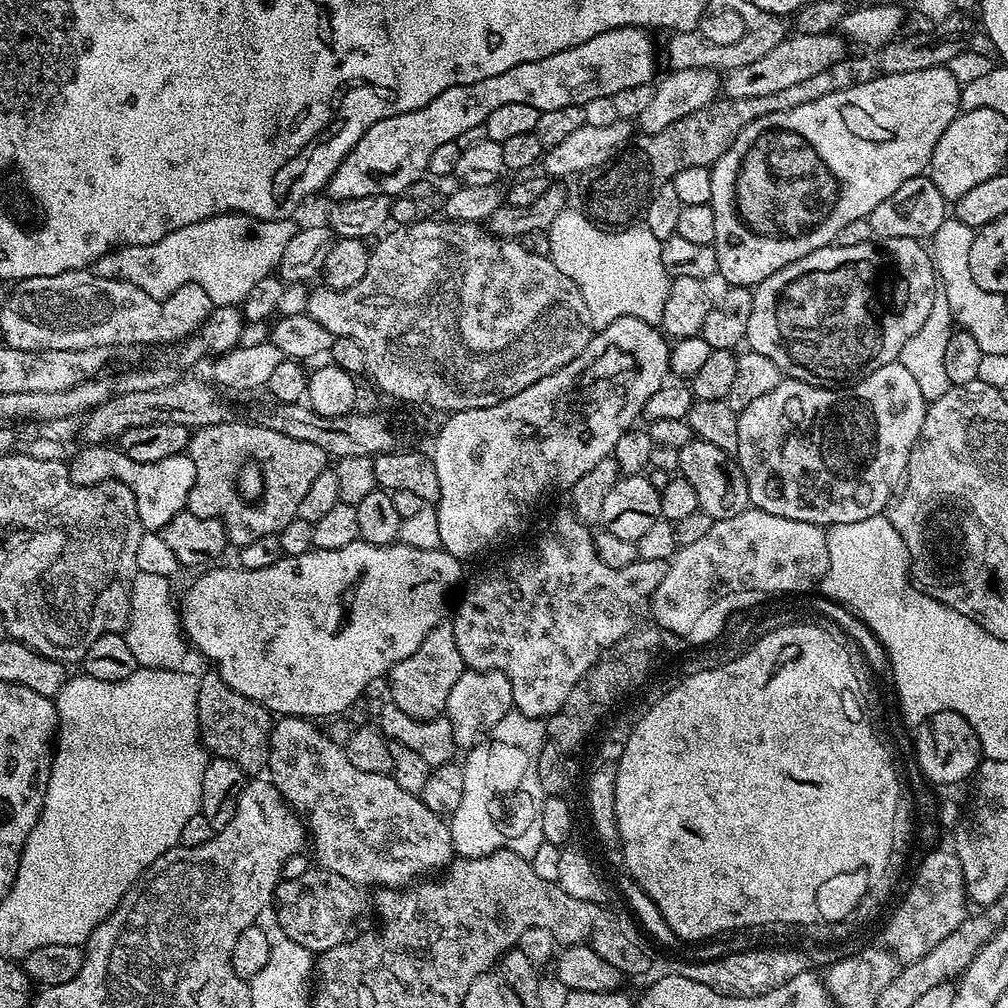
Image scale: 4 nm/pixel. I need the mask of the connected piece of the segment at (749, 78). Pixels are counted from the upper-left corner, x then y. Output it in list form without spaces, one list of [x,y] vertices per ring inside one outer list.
[[[835,31],[826,34],[790,34],[782,42],[778,42],[774,50],[750,62],[750,66],[731,69],[722,80],[723,95],[727,98],[758,98],[795,86],[798,82],[826,70],[826,66],[834,66],[834,62],[844,59],[844,44],[846,45],[845,37]]]

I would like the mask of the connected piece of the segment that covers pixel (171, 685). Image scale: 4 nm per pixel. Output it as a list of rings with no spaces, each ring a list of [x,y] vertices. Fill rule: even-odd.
[[[137,667],[134,674],[125,680],[99,680],[83,674],[65,679],[62,690],[54,697],[58,735],[54,740],[52,769],[46,786],[46,798],[40,811],[38,822],[34,822],[34,830],[24,843],[20,861],[16,867],[16,916],[25,922],[40,922],[40,945],[44,940],[65,940],[66,943],[83,945],[90,933],[122,902],[122,898],[135,885],[136,879],[145,872],[154,861],[162,858],[162,854],[180,843],[182,826],[190,822],[201,811],[203,772],[210,759],[200,739],[200,727],[196,721],[196,703],[198,702],[198,686],[200,676],[197,673],[176,671],[174,669],[152,669]]]

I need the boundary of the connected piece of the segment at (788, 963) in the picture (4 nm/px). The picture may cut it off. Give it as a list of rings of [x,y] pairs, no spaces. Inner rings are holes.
[[[756,948],[742,952],[732,952],[726,956],[704,962],[684,962],[670,960],[664,968],[665,975],[690,978],[700,982],[722,997],[750,998],[760,997],[778,986],[784,986],[798,974],[813,971],[817,967],[809,951],[794,948]]]

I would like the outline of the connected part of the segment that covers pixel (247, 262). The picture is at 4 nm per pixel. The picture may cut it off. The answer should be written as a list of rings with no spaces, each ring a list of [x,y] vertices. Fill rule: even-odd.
[[[225,214],[168,232],[153,244],[129,244],[96,261],[97,276],[125,280],[151,296],[172,296],[183,284],[197,284],[210,294],[213,305],[244,301],[262,278],[279,269],[283,251],[298,231],[295,219],[260,220],[257,216]]]

